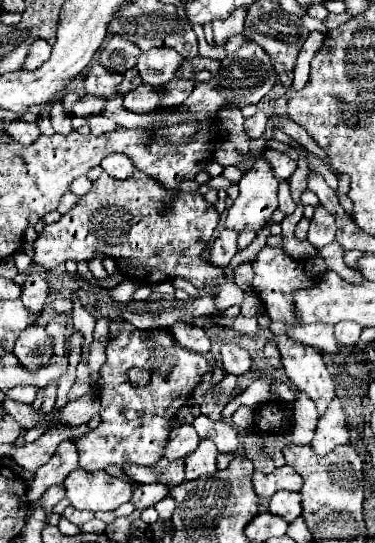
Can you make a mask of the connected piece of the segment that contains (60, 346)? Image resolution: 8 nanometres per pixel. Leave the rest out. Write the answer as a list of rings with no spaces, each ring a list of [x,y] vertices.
[[[54,315],[50,317],[46,329],[48,333],[54,337],[54,353],[56,355],[66,355],[66,345],[64,345],[64,331],[68,325],[68,317],[66,315]]]

